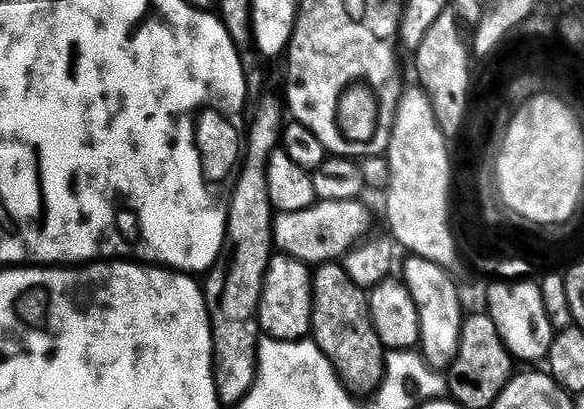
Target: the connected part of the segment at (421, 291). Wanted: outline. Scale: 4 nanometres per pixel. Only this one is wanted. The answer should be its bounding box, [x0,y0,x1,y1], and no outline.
[402,257,466,369]

